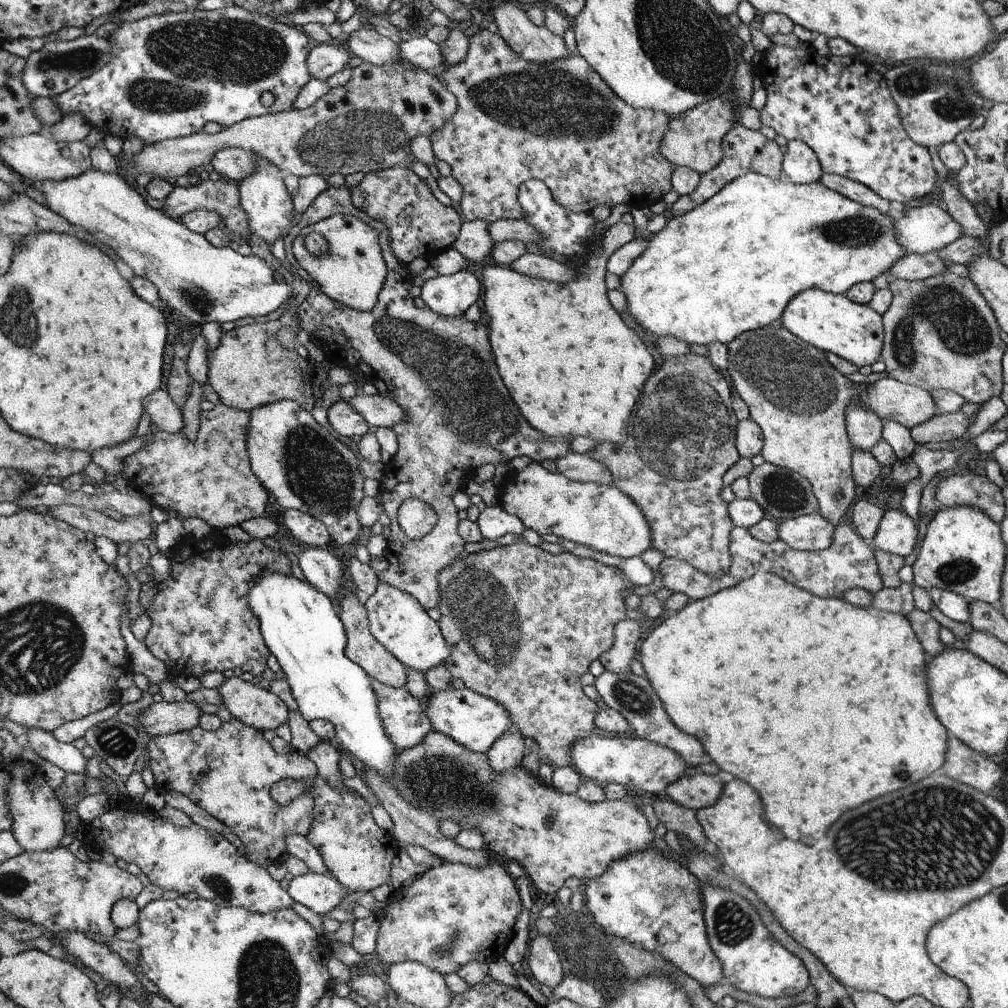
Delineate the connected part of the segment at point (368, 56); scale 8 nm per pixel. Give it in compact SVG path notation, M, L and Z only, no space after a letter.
M361 28L352 31L347 45L350 52L362 58L364 63L376 66L386 63L402 63L412 67L401 58L398 43L381 35L376 29Z

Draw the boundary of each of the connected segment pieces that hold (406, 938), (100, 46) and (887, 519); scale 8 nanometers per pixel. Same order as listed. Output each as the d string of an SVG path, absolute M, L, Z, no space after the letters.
M498 859L490 861L482 869L448 862L432 866L410 886L394 890L388 897L387 912L378 917L379 929L373 955L387 966L416 961L442 976L456 973L461 966L472 961L490 963L502 958L512 938L514 923L523 907L514 878L511 867Z
M98 32L82 35L71 41L56 40L45 44L40 50L32 52L26 59L22 78L28 92L37 96L57 96L76 86L81 80L102 70L112 57L113 44L108 36Z
M891 508L883 514L871 546L907 557L912 554L918 538L916 522L906 511Z

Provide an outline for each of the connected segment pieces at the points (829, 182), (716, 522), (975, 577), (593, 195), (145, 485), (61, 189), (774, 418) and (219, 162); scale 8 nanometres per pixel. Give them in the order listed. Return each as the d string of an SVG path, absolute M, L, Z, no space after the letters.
M823 173L819 181L829 189L838 191L842 196L864 206L873 206L880 212L888 212L888 208L891 206L888 199L883 199L871 188L851 178L835 175L834 173Z
M695 353L682 355L681 357L666 356L662 366L648 377L642 387L640 398L638 398L638 402L629 418L630 427L627 439L621 443L602 443L596 447L593 453L589 454L593 459L599 460L602 464L605 464L605 467L608 467L613 476L614 486L626 493L626 496L629 496L641 508L651 527L651 548L656 548L658 552L662 552L666 559L674 557L686 561L694 566L696 570L711 577L721 577L731 567L731 554L729 553L730 533L735 524L730 520L728 503L721 497L721 490L723 487L722 476L740 459L735 445L738 423L739 420L733 409L730 386L728 386L728 382L726 382L726 378L724 378L721 371L716 371L712 367L711 360L708 357Z
M972 505L940 509L928 524L913 568L913 583L922 588L941 588L963 596L967 601L997 605L1007 546L1000 523Z
M485 25L481 27L477 34L475 33L468 38L469 49L467 57L460 64L448 67L446 70L440 69L432 72L436 78L440 78L446 84L446 88L456 97L457 109L443 124L441 130L432 131L429 136L437 161L444 160L446 164L450 164L452 178L457 180L463 188L460 210L462 210L462 216L467 221L476 220L478 217L489 223L498 219L524 219L525 212L517 199L517 192L521 184L530 179L541 180L550 189L553 199L567 211L589 215L600 204L610 208L616 206L616 204L626 204L630 208L650 207L655 202L660 201L664 194L673 189L671 176L676 166L667 158L664 158L659 149L660 139L664 131L669 129L670 118L665 112L634 108L624 102L579 54L559 58L547 63L533 63L520 57L498 33L492 34Z
M221 402L211 411L199 412L199 429L193 441L187 439L185 424L184 431L176 434L153 430L145 446L123 460L123 474L128 485L138 489L153 507L162 506L182 518L200 518L211 526L215 534L230 526L240 526L243 522L262 517L268 504L267 488L260 484L261 480L251 468L247 448L249 424L250 412L227 407Z
M92 167L91 169L85 170L84 173L78 175L77 177L70 177L61 181L28 181L31 187L36 188L42 192L42 198L44 198L44 205L46 208L50 209L52 212L59 214L62 218L65 218L73 228L80 228L82 231L86 231L91 238L96 243L101 243L106 249L113 251L119 258L122 259L122 262L126 266L130 266L133 269L136 277L142 277L148 279L154 286L156 286L159 297L162 302L166 302L168 306L174 308L174 310L181 311L181 313L192 322L196 324L203 325L206 322L219 322L224 327L228 327L234 322L241 323L243 320L253 320L256 316L266 316L274 310L278 310L282 304L293 304L297 303L300 298L292 296L292 288L294 285L288 286L284 281L276 282L273 278L274 268L268 266L266 261L260 259L256 255L243 256L235 252L231 247L218 247L210 244L209 240L206 240L204 235L192 232L189 228L186 228L186 225L183 225L180 220L170 218L166 213L161 210L154 209L152 206L148 205L148 202L145 199L145 194L139 189L134 189L126 179L124 179L123 174L118 174L116 172L106 172L100 171Z
M768 325L742 333L729 342L727 347L727 371L737 395L749 408L749 418L761 428L761 455L764 460L806 477L817 498L819 513L835 526L840 523L840 517L850 511L848 507L859 490L853 479L853 450L847 435L847 409L852 400L860 400L866 411L876 412L883 421L892 421L909 429L930 420L938 412L936 403L927 390L901 383L890 376L867 385L854 383L829 363L824 351L804 342L781 325Z
M228 147L216 152L211 164L221 177L238 184L255 169L256 159L257 156L250 151Z

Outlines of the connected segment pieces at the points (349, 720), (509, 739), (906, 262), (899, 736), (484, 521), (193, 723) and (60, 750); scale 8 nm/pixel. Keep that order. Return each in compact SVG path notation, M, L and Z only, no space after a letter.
M268 571L250 590L248 602L254 616L260 621L260 629L265 637L265 643L269 646L270 654L276 656L281 670L286 674L285 679L296 699L299 713L308 722L314 719L329 720L337 732L335 740L341 744L347 756L358 765L372 767L392 782L391 774L399 750L383 729L376 690L372 686L369 674L361 665L351 661L346 654L348 633L330 597L320 592L306 579L300 580L292 573Z
M512 725L511 729L504 732L503 737L500 737L487 750L490 766L496 772L501 773L514 765L525 763L524 750L526 750L526 746L524 739L526 736L519 731L518 727Z
M934 251L924 254L908 253L889 270L888 278L921 281L938 276L945 270L945 264Z
M760 572L712 596L690 600L680 612L666 615L661 624L640 641L638 659L672 722L681 731L696 736L702 742L710 756L706 756L707 760L716 762L724 777L740 779L760 795L765 819L779 828L786 838L806 840L810 834L820 840L846 810L888 792L906 788L906 784L910 786L912 782L934 774L944 764L950 734L930 704L925 673L927 654L905 615L874 607L857 607L844 598L817 597L775 574Z
M500 504L482 510L477 523L483 536L480 542L484 539L496 540L505 534L520 537L525 529L524 523L516 515L506 512Z
M182 701L152 703L141 715L139 721L146 737L172 735L197 727L202 711L195 702Z
M30 727L25 734L22 744L29 745L41 759L56 764L64 772L85 774L88 760L73 743L60 742L53 733L36 727Z

